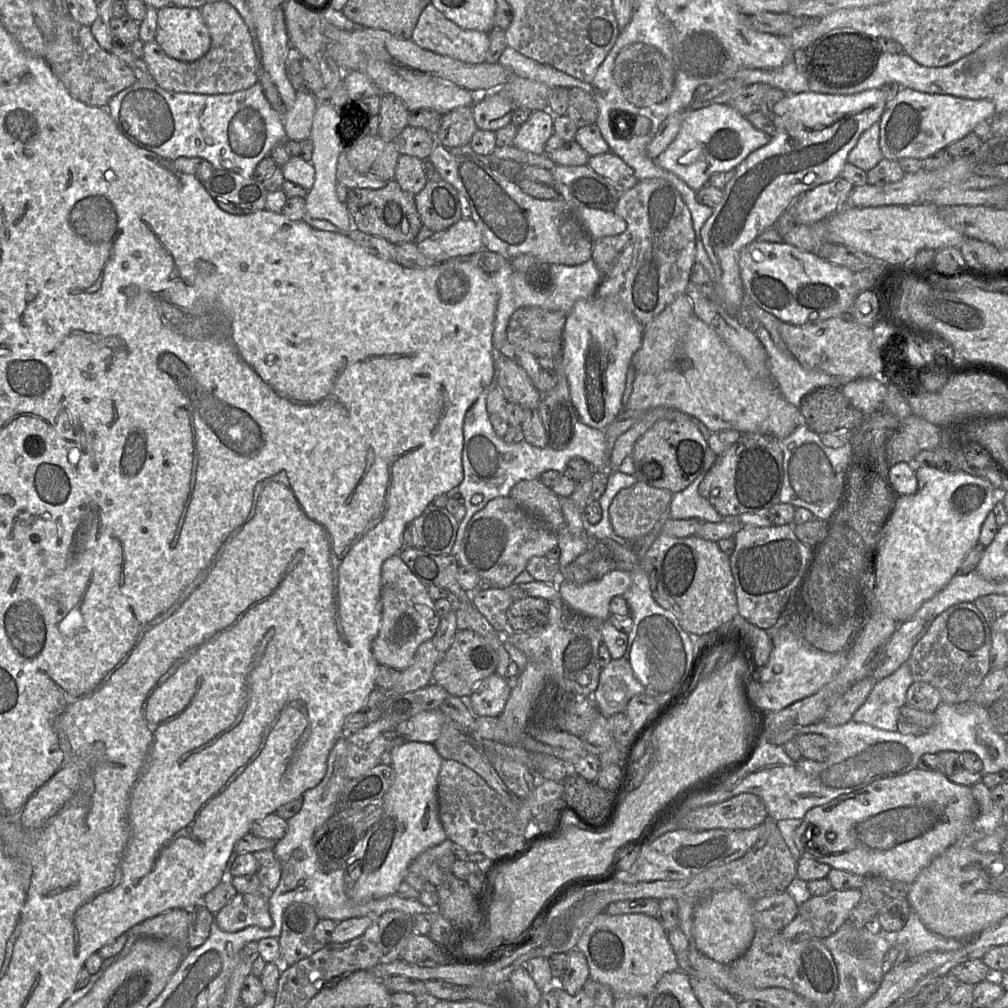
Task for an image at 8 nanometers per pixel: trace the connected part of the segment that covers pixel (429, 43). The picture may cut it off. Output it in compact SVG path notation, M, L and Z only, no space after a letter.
M431 3L421 12L413 30L411 40L423 49L469 64L485 62L489 51L488 33L460 28L454 22L447 19Z

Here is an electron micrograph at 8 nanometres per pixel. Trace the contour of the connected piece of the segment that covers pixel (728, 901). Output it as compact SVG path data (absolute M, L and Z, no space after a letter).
M738 888L712 893L693 909L692 934L695 946L706 957L723 964L731 964L750 947L755 934L753 902Z

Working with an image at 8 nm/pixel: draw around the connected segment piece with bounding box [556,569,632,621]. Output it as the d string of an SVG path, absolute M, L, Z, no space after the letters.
M614 569L602 578L576 585L560 578L556 583L561 599L572 609L585 615L607 621L611 615L609 603L615 596L622 596L631 586L628 571Z

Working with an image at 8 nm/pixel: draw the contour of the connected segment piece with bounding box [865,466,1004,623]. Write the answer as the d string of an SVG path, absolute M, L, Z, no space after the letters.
M918 466L916 468L916 477L918 481L918 489L915 493L909 495L896 495L894 506L889 518L887 519L877 544L875 561L873 567L874 585L870 592L865 592L866 605L868 613L883 612L896 622L902 623L914 616L919 607L927 600L932 598L941 589L943 589L952 577L957 574L959 567L969 551L979 543L981 526L987 515L992 511L995 504L1002 501L1003 494L1001 490L995 488L992 483L986 479L972 476L964 471L945 472L936 467Z

